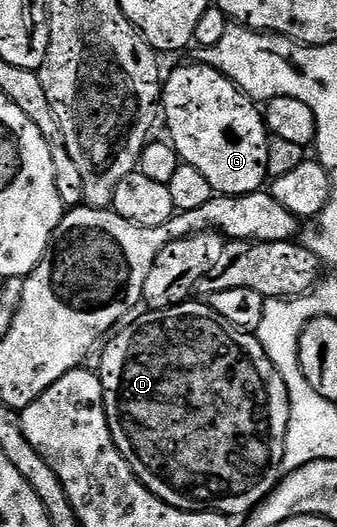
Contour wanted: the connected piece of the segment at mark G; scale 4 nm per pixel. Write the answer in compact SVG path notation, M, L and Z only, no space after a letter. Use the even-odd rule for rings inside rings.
M198 63L192 65L183 65L180 69L175 69L171 74L166 74L165 80L161 85L161 113L165 118L167 116L167 129L169 140L174 145L177 152L179 152L180 162L184 165L192 165L197 167L197 171L201 171L201 175L205 175L205 179L209 179L209 187L215 189L216 194L225 197L240 197L241 195L249 195L250 193L258 193L268 184L269 174L267 168L269 167L269 134L267 132L267 123L264 114L254 105L252 98L244 93L238 85L235 84L232 78L227 77L223 73L218 73L216 69L206 68Z

